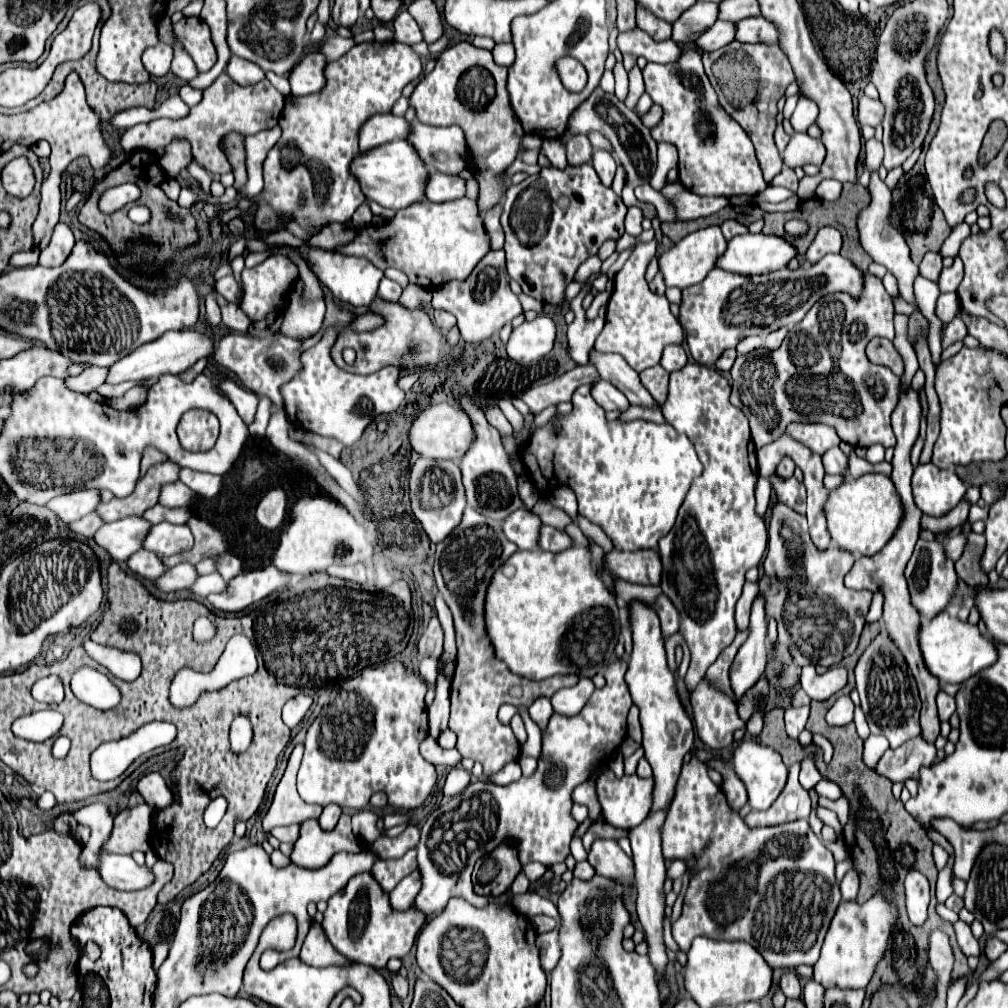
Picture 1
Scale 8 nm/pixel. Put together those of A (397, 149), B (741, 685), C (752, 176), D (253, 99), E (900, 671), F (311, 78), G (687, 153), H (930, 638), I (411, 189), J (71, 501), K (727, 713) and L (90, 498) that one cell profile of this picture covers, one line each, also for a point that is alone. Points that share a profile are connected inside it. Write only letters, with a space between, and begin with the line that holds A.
A I
B
C G
D
E
F
H
J L
K

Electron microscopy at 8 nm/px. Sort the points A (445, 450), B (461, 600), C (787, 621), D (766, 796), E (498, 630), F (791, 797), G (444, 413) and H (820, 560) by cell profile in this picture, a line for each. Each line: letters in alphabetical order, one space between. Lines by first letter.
A G
B
C H
D
E
F

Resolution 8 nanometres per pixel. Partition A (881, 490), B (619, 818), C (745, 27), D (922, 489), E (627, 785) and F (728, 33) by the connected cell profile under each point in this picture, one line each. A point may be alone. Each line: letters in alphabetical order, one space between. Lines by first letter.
A
B E
C
D
F

